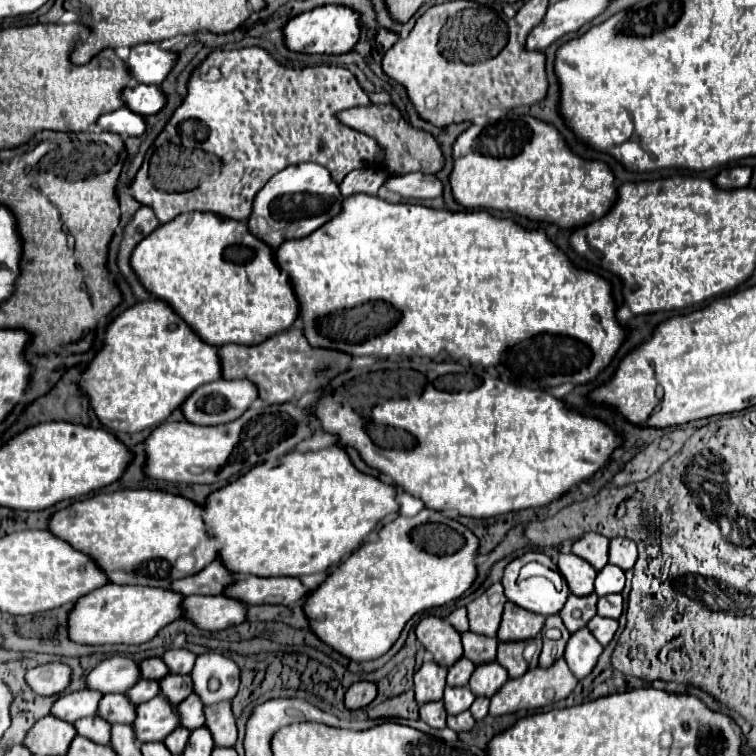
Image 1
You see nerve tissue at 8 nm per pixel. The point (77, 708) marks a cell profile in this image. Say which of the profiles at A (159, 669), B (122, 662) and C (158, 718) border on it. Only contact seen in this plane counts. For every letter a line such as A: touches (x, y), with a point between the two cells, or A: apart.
A: apart
B: touches (94, 690)
C: apart

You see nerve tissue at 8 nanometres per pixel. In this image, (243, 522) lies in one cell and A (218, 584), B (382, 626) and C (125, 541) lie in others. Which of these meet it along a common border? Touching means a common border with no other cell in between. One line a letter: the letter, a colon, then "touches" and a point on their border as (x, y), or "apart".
A: touches (225, 567)
B: touches (349, 554)
C: touches (209, 532)

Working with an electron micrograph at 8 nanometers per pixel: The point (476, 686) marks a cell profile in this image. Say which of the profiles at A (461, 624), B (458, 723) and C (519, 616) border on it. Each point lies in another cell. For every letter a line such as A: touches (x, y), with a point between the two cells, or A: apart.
A: apart
B: apart
C: apart

